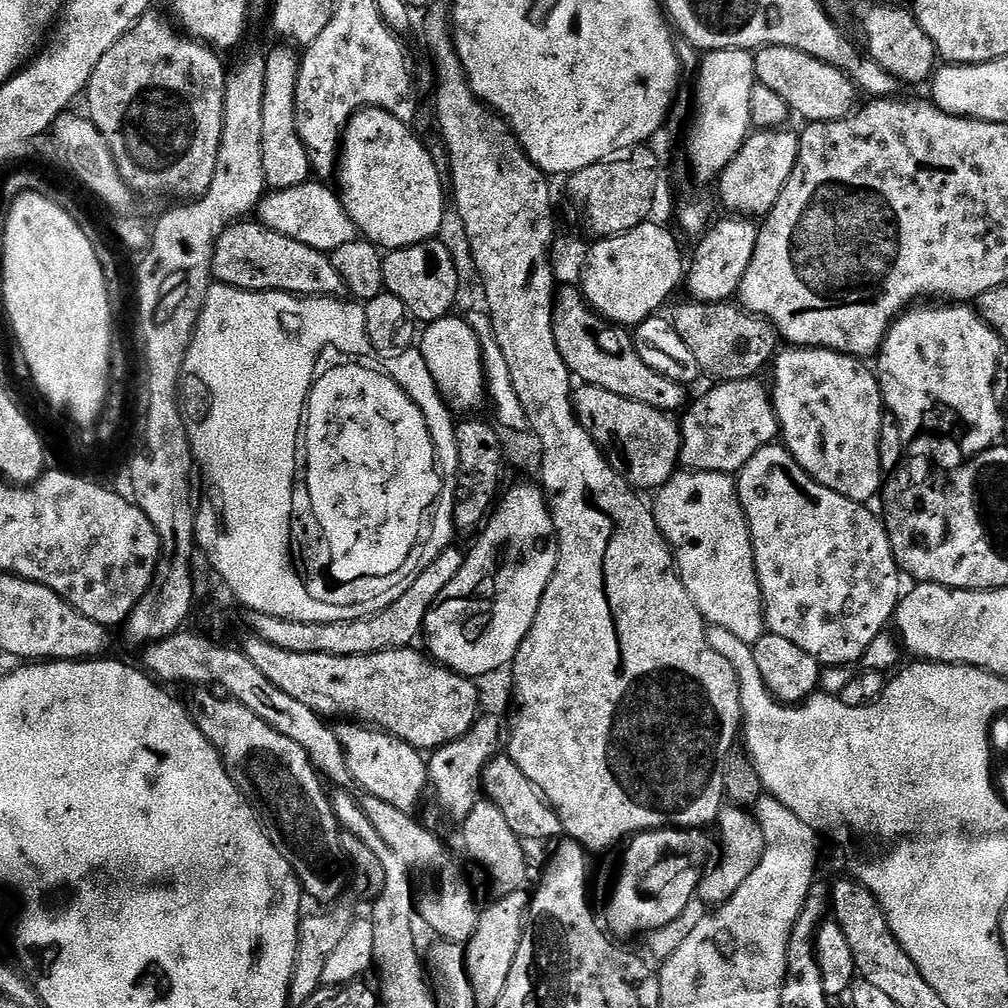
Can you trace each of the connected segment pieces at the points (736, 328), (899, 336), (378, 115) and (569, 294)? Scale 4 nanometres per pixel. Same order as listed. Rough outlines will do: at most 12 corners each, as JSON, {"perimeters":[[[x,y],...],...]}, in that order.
{"perimeters":[[[687,302],[674,323],[717,381],[773,363],[776,326],[739,303]],[[971,303],[909,307],[874,368],[913,453],[1004,432],[1005,341]],[[392,112],[344,131],[338,195],[384,250],[439,237],[444,180]],[[557,291],[558,350],[577,381],[669,414],[689,389],[650,370],[627,327]]]}

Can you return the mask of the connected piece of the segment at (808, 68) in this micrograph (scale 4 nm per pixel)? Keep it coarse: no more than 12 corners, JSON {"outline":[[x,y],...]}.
{"outline":[[790,46],[755,49],[756,79],[804,122],[857,111],[855,82]]}

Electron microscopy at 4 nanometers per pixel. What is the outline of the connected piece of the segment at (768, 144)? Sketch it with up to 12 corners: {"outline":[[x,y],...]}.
{"outline":[[753,131],[719,176],[729,213],[764,218],[800,153],[795,131]]}

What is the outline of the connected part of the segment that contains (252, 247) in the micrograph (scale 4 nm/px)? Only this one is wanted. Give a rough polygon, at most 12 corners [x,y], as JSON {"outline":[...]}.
{"outline":[[265,224],[218,238],[214,276],[247,292],[339,297],[329,253]]}

